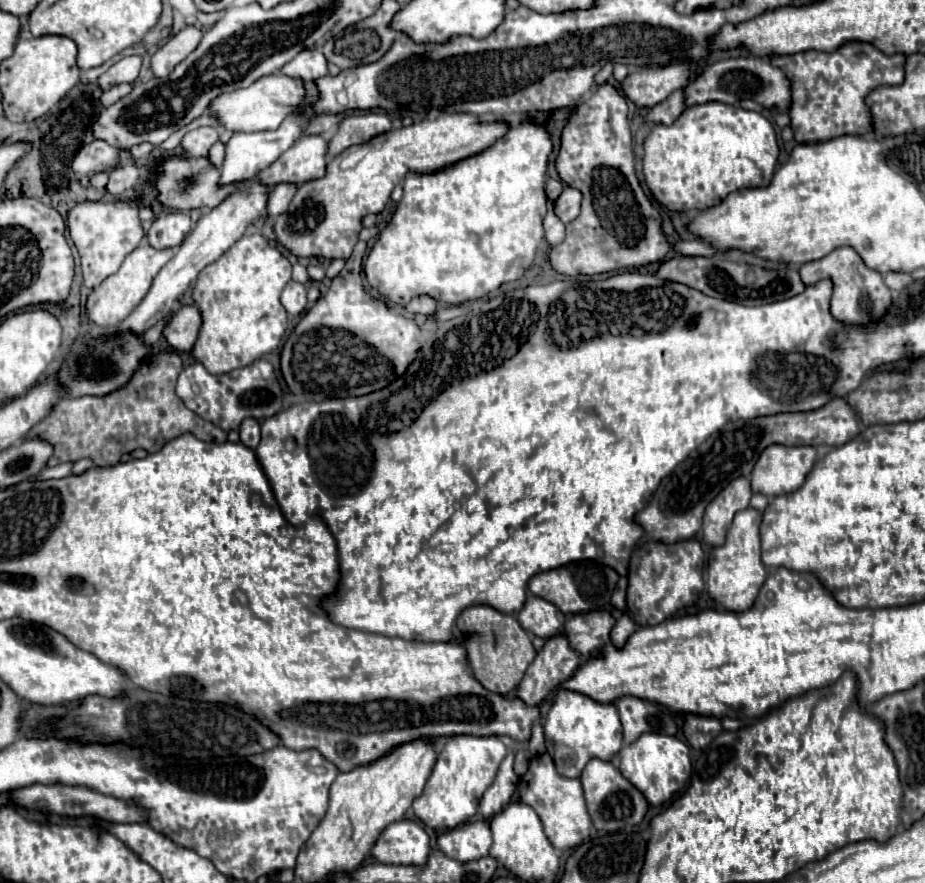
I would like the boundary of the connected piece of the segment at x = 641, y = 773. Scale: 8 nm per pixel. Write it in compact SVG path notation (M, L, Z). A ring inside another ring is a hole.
M642 734L636 742L624 744L620 750L620 772L634 784L652 806L660 806L674 798L678 792L684 790L692 764L690 764L690 748L684 740L676 736L664 734Z

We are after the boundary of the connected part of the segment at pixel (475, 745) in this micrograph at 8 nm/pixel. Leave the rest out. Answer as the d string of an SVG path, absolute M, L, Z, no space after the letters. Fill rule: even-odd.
M452 736L436 756L430 780L412 804L414 814L430 828L456 828L470 820L480 804L482 792L494 782L498 764L506 756L506 746L498 736Z

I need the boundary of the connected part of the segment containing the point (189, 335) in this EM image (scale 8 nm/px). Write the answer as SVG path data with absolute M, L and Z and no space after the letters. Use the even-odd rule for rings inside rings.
M182 306L164 328L164 336L178 352L190 352L198 338L200 326L202 314L198 312L198 306Z

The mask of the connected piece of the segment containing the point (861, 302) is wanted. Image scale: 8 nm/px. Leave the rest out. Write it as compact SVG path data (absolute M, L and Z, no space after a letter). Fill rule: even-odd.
M842 246L832 250L828 256L814 260L814 262L806 262L798 268L802 282L806 286L816 284L822 278L832 280L834 284L834 294L832 294L832 304L830 304L830 312L834 316L834 320L842 322L842 324L870 324L870 322L878 322L884 314L886 308L890 308L892 304L892 292L890 288L886 288L884 278L876 272L870 270L862 258L858 256L858 252L850 246Z

